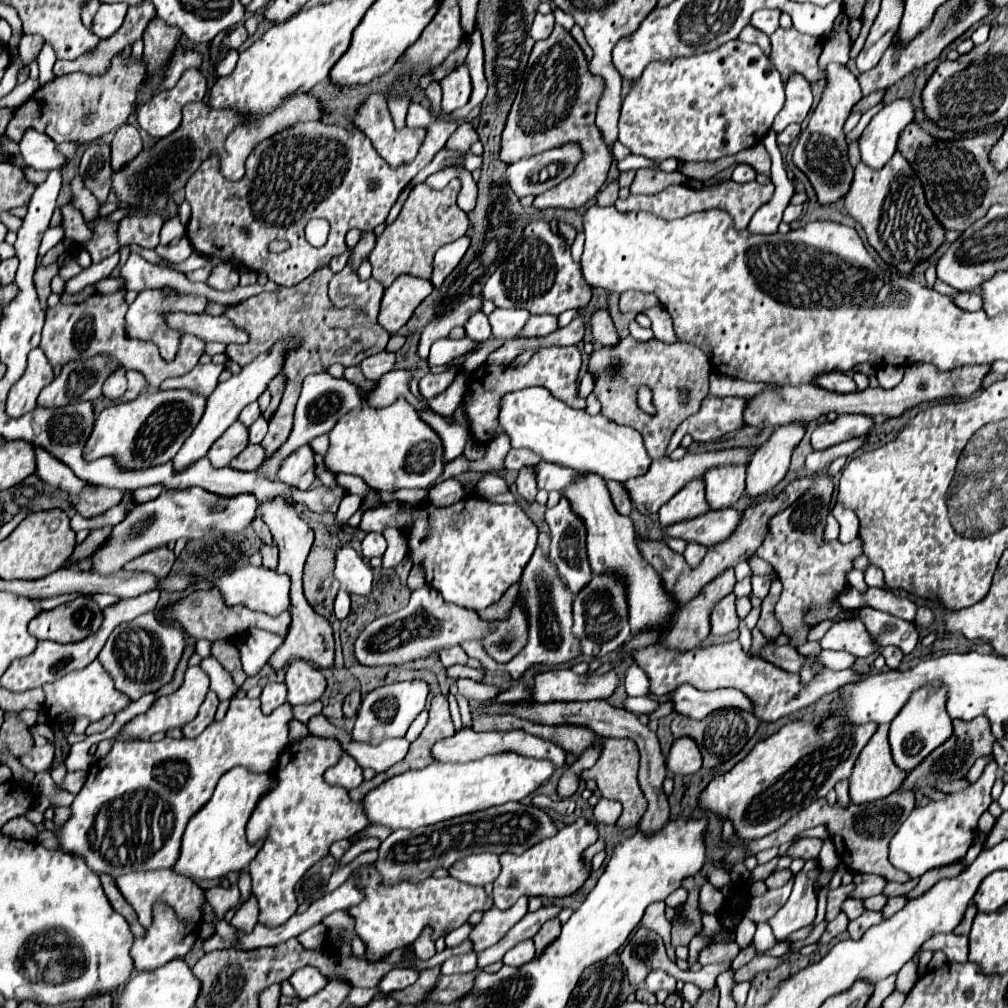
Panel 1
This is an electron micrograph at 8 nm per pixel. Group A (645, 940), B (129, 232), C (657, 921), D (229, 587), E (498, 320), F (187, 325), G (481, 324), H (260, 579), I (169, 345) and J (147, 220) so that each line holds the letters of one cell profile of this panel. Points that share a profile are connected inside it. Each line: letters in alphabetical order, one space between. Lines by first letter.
A
B J
C
D H
E
F
G
I

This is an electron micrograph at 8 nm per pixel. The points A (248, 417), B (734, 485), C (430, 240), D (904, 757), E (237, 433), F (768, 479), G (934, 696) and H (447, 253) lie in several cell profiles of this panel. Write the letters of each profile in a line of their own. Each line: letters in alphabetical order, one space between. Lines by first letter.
A
B
C
D G
E
F
H

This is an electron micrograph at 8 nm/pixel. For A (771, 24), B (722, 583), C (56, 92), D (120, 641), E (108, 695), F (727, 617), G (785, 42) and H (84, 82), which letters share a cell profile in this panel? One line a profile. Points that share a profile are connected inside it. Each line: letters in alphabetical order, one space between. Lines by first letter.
A
B
C H
D
E
F
G

